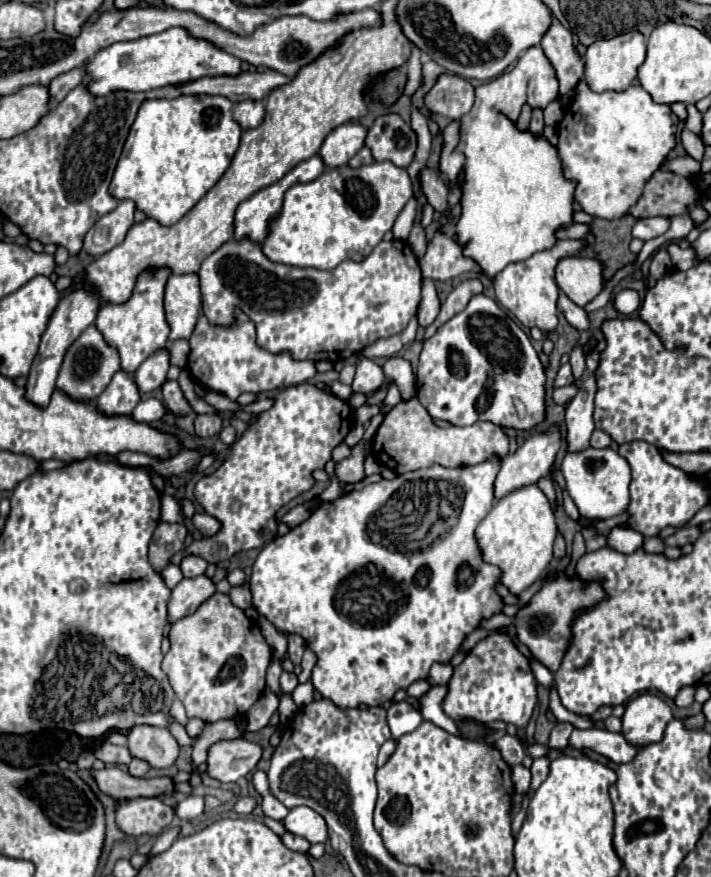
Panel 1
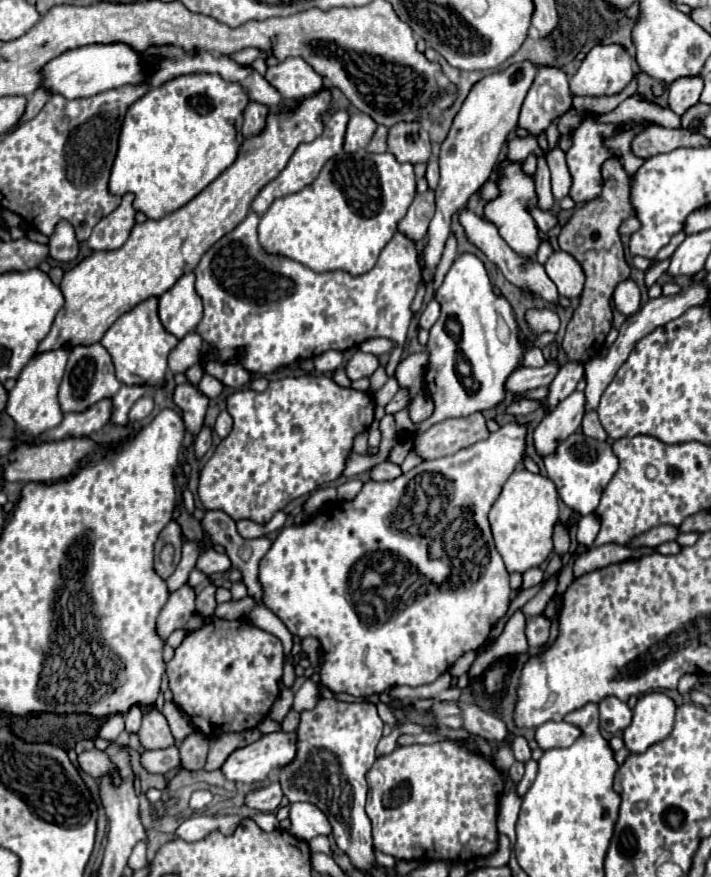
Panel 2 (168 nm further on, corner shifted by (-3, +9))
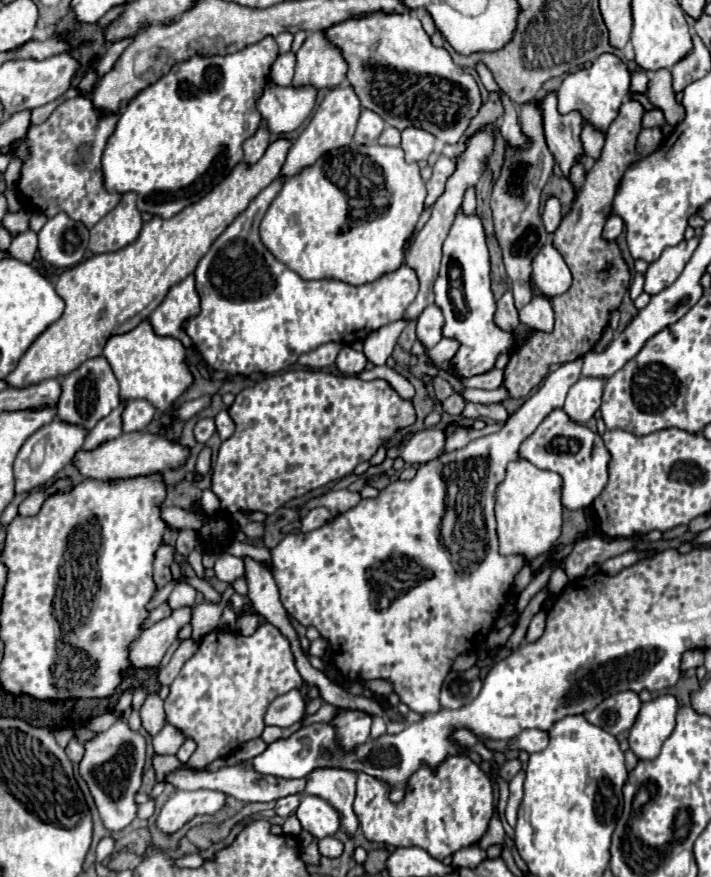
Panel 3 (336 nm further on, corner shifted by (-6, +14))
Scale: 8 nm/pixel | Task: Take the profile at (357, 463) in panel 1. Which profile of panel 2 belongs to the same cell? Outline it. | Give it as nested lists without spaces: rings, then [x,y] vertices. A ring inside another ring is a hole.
[[[387,461],[369,469],[369,477],[375,479],[375,481],[387,481],[387,479],[393,479],[393,477],[399,477],[399,475],[401,475],[399,465],[391,465]]]

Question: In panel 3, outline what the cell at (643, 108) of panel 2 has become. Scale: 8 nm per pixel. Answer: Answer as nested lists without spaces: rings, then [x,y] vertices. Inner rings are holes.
[[[630,72],[630,74],[632,74],[632,90],[644,94],[648,86],[648,76],[644,72]]]

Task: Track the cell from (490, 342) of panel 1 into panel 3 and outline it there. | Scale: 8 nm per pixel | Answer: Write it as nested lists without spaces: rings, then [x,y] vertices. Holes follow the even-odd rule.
[[[456,212],[450,232],[442,248],[442,268],[434,284],[436,306],[442,310],[446,324],[442,334],[460,342],[460,352],[452,358],[460,376],[474,376],[476,372],[488,372],[500,352],[508,352],[514,344],[510,332],[500,330],[494,324],[496,302],[490,290],[490,258],[486,248],[486,232],[478,214]]]

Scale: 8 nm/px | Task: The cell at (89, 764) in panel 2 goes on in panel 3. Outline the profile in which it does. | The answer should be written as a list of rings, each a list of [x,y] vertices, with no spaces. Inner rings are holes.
[[[72,738],[64,750],[66,750],[66,756],[72,762],[80,762],[80,756],[84,756],[84,748],[82,748],[82,744],[76,738]]]

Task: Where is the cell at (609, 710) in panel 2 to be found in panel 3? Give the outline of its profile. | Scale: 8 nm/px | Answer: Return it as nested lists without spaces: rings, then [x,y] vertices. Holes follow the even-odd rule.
[[[626,690],[626,692],[618,692],[608,696],[606,700],[602,700],[592,712],[586,712],[584,718],[590,724],[596,724],[600,728],[604,728],[606,732],[618,736],[620,732],[626,732],[632,728],[638,712],[640,712],[640,698],[636,692]]]

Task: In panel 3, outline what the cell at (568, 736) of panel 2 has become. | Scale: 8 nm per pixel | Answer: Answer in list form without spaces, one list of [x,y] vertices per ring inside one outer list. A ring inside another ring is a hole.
[[[524,730],[520,732],[510,744],[508,750],[516,750],[516,752],[542,752],[548,746],[548,732],[536,732],[536,730]]]

